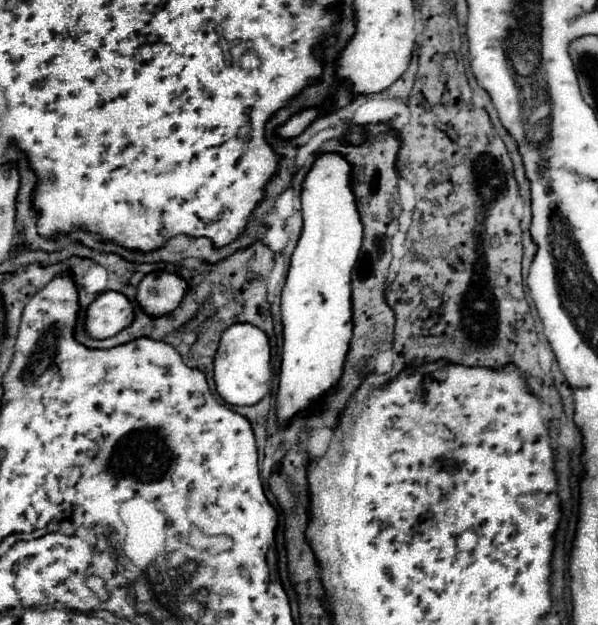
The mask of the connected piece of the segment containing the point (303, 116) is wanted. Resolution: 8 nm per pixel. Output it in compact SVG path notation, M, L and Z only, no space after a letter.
M306 109L306 111L294 115L286 125L282 125L282 127L278 129L278 133L280 133L282 137L286 137L286 139L296 137L296 135L300 135L320 113L322 113L322 111L318 111L318 109Z

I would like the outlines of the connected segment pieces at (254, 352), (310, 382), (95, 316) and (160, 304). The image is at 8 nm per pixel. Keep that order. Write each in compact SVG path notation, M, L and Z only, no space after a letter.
M250 323L228 327L220 339L214 357L214 383L218 395L228 405L256 405L268 393L270 379L270 345L262 329Z
M328 153L316 159L304 179L300 195L304 229L282 289L284 347L278 389L278 421L282 425L338 383L348 353L352 337L350 271L362 243L362 223L350 189L350 173L352 167L344 157Z
M106 291L88 305L84 329L92 339L106 339L128 327L132 319L132 303L122 293Z
M156 271L148 273L136 293L136 301L142 311L150 317L164 317L170 315L186 293L186 281L174 273Z

